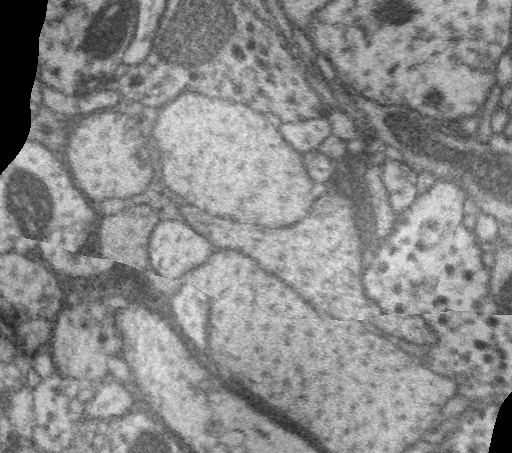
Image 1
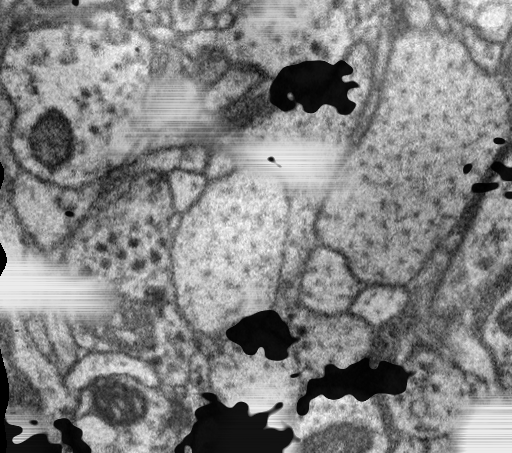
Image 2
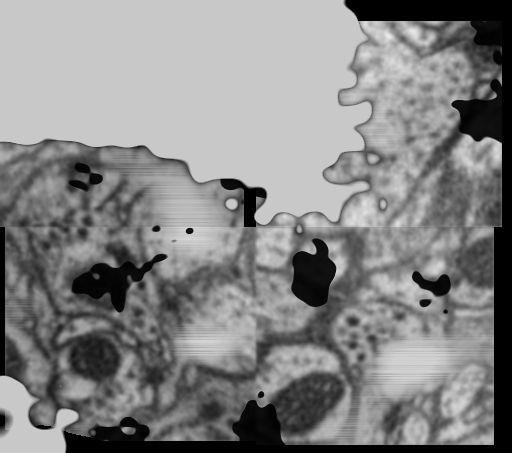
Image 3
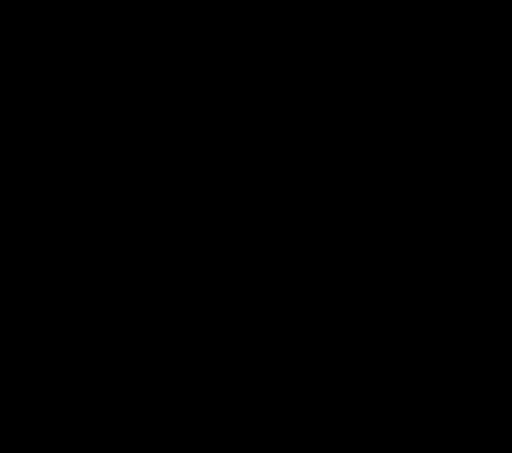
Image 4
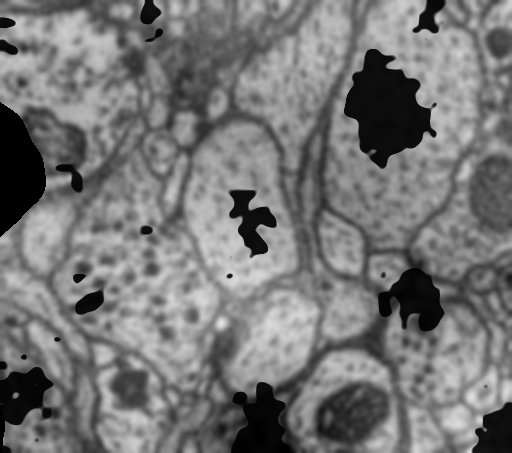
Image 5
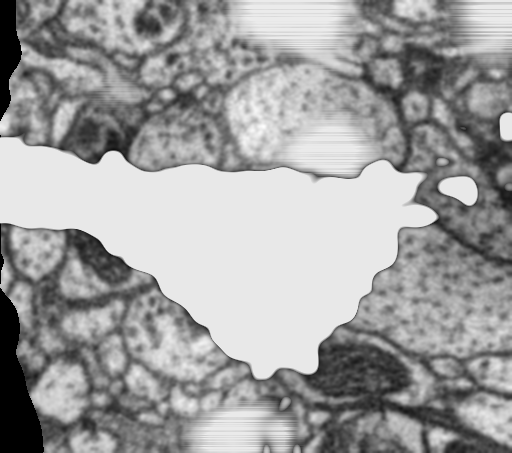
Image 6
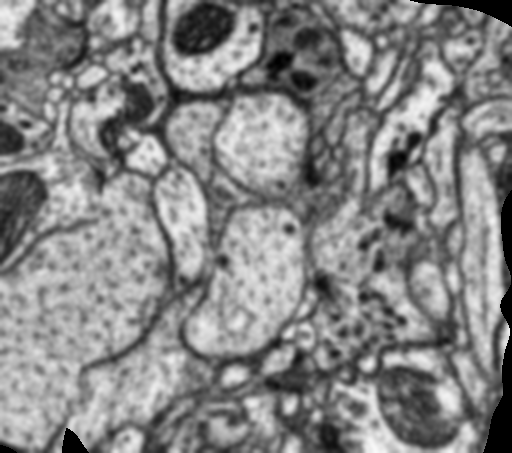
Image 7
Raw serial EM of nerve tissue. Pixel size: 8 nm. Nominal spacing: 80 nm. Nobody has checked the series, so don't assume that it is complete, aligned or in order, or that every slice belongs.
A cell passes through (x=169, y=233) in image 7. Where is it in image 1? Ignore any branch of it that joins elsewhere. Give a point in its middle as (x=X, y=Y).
(x=172, y=247)

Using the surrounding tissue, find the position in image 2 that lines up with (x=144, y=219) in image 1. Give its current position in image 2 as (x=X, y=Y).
(x=307, y=328)

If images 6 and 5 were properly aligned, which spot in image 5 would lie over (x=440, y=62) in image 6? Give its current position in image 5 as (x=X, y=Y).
(x=179, y=69)

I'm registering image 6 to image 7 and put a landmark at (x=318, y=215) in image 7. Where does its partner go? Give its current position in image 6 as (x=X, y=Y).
(x=226, y=73)

